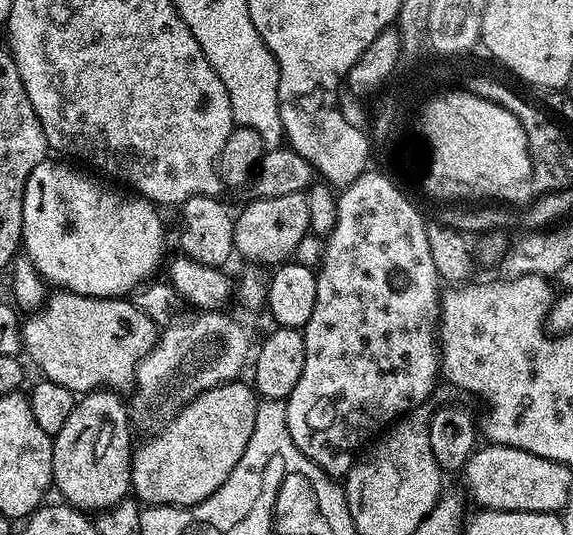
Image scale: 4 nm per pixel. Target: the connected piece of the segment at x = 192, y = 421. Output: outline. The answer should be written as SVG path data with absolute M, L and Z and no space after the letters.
M241 380L225 382L191 400L154 438L134 449L132 493L151 506L194 506L210 498L243 460L247 440L255 432L258 401L252 385L244 386Z

